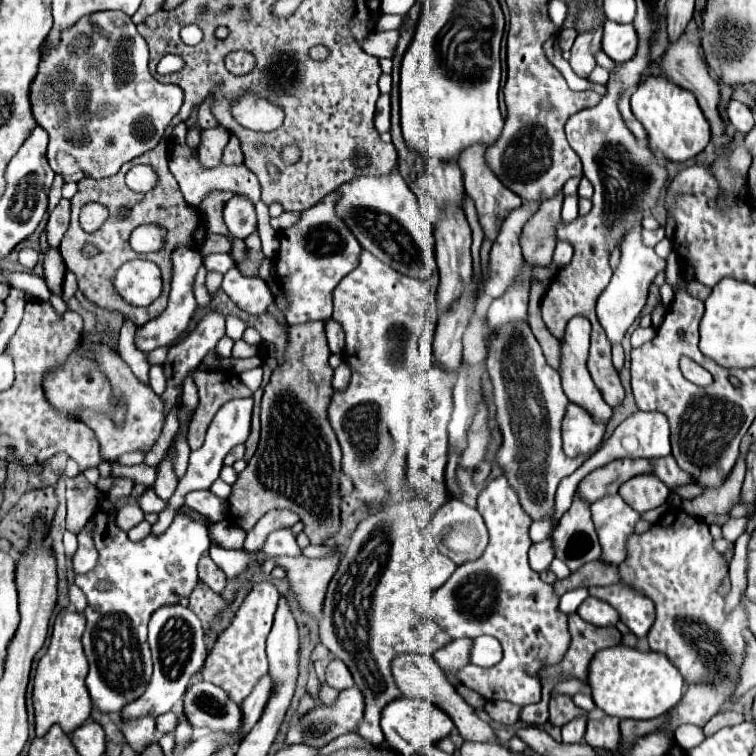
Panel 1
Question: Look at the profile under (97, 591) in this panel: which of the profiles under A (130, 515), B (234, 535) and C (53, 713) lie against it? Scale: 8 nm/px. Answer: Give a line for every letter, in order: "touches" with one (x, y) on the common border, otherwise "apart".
A: touches (116, 523)
B: touches (208, 536)
C: touches (86, 660)

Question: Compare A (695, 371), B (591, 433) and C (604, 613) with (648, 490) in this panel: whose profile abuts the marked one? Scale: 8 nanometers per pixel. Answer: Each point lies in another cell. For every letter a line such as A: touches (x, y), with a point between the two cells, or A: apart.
A: apart
B: apart
C: apart

